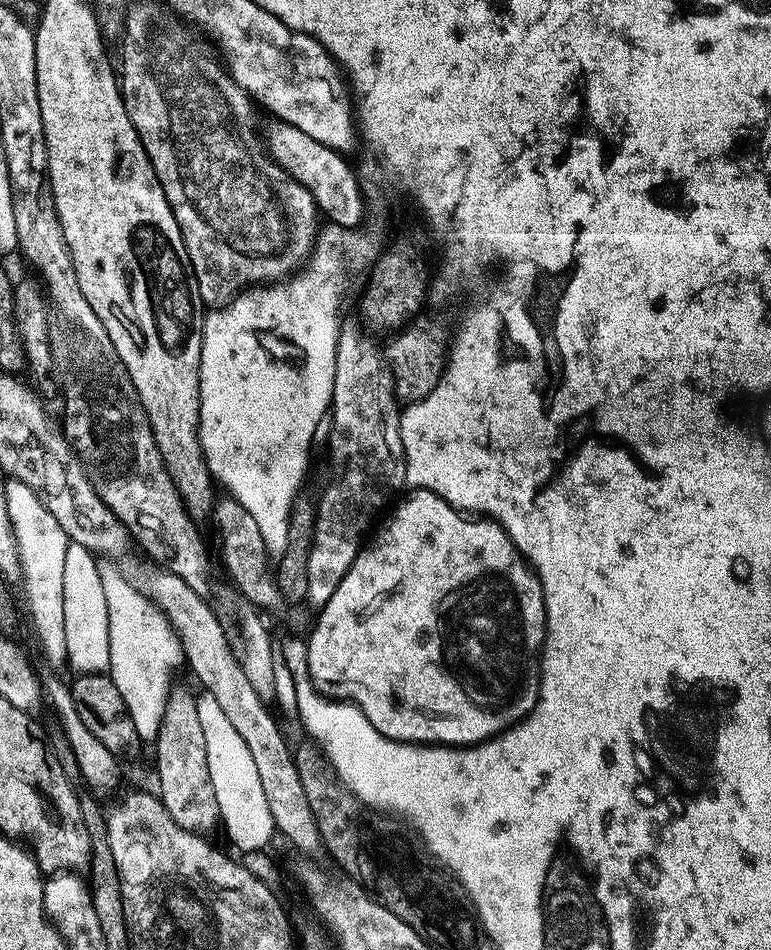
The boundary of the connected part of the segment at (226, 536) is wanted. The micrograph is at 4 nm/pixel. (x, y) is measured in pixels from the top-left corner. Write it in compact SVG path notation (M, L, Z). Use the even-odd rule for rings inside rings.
M220 498L215 505L214 522L215 520L220 530L220 554L224 558L224 566L229 576L236 583L237 590L241 592L239 595L249 600L253 606L275 601L276 585L270 575L270 560L264 539L258 530L258 522L254 522L254 514L250 514L250 510L246 510L246 506L242 506L236 500Z

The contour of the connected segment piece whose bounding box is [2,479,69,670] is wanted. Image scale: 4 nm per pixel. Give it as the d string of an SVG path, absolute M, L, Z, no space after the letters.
M9 479L3 485L6 494L6 510L10 514L12 533L20 555L20 571L24 584L24 600L28 603L28 616L32 619L32 628L36 631L36 640L40 643L40 652L49 664L49 669L60 670L68 663L66 650L65 611L63 609L62 572L65 569L66 550L69 544L67 534L58 526L58 518L26 482Z

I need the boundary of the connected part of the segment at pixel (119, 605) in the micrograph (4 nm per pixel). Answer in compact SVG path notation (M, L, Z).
M120 586L107 587L106 610L109 618L110 666L108 672L130 718L134 718L134 730L138 730L141 741L154 742L158 738L160 723L168 698L174 689L172 675L179 664L185 663L184 647L180 637L172 627L171 621L163 611L156 615L156 622L138 622L146 620L146 602L130 602L124 598Z

